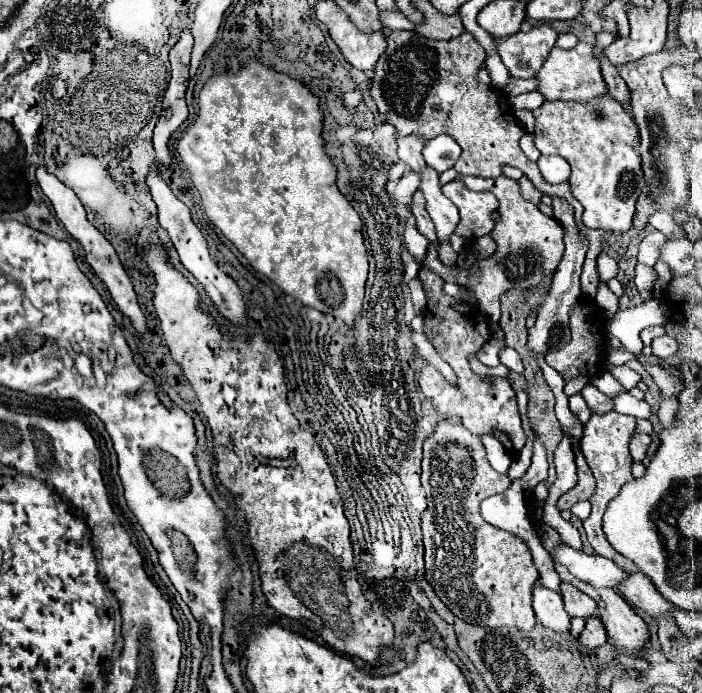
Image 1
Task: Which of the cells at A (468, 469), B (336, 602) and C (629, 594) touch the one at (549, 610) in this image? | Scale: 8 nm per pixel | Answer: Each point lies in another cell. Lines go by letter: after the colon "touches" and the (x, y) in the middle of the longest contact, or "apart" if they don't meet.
A: touches (531, 603)
B: apart
C: apart

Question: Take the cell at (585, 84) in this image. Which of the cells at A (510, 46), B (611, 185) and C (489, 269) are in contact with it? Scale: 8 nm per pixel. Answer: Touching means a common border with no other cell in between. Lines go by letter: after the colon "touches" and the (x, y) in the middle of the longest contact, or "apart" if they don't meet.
A: touches (544, 61)
B: touches (577, 100)
C: apart

